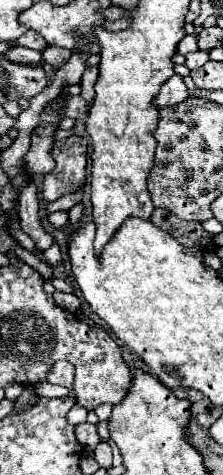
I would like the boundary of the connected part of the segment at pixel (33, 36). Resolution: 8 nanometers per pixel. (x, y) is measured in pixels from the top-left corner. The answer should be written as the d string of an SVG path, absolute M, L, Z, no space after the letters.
M28 30L26 34L22 34L22 36L16 40L16 44L22 44L22 46L32 48L32 50L38 50L38 52L42 52L42 50L46 48L46 40L44 40L38 32L32 32L32 30Z

